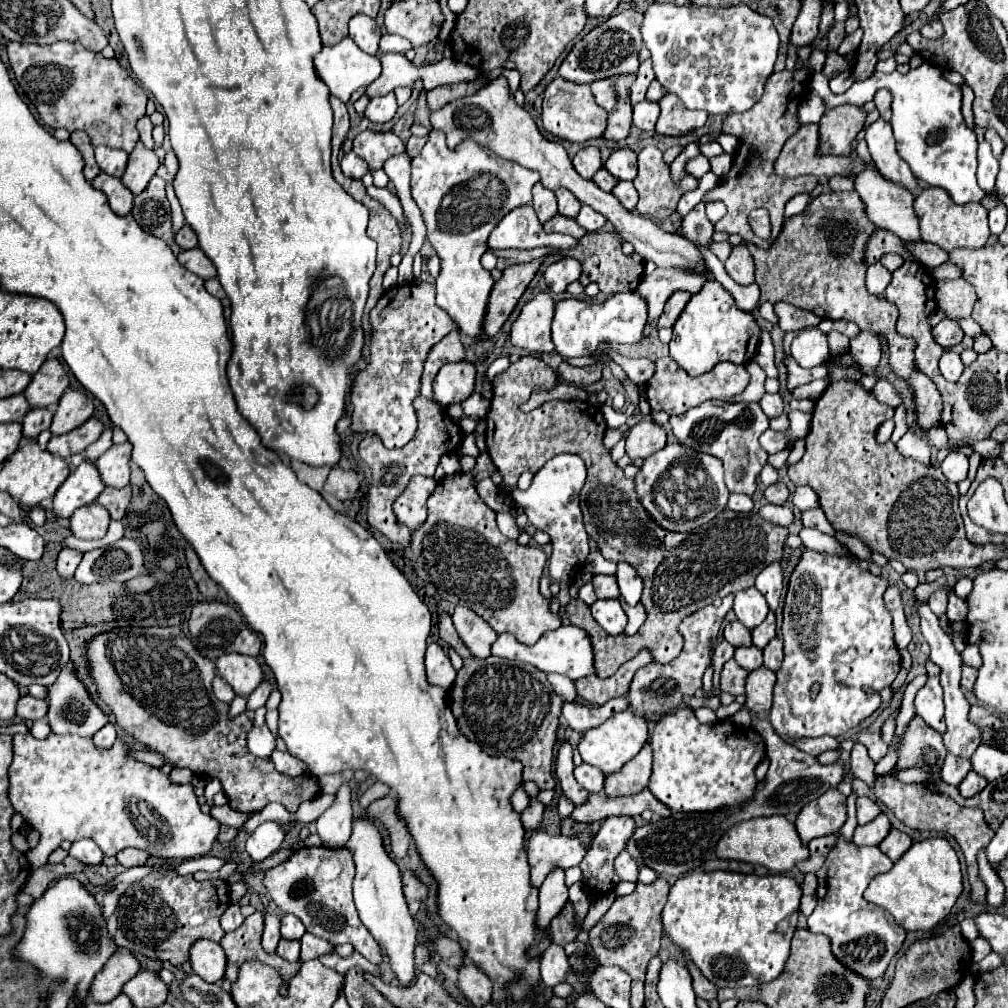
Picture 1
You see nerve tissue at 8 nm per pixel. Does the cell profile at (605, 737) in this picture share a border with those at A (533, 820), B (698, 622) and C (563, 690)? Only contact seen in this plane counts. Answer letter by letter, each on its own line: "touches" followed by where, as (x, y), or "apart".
A: apart
B: touches (636, 714)
C: apart

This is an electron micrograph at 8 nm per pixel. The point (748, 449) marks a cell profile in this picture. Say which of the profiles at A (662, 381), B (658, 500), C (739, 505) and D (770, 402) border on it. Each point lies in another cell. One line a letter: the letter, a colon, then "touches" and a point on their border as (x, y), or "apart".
A: touches (697, 405)
B: touches (712, 455)
C: touches (741, 493)
D: touches (763, 411)

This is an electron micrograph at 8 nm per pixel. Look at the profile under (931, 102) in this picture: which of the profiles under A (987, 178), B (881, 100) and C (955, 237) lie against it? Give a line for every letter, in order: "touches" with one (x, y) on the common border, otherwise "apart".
A: touches (976, 170)
B: touches (890, 104)
C: touches (950, 196)

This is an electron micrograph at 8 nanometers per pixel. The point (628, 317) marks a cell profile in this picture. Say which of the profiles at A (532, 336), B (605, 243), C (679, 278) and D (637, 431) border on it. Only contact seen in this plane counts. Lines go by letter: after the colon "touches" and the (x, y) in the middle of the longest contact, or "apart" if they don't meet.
A: touches (551, 327)
B: touches (622, 291)
C: touches (643, 302)
D: apart

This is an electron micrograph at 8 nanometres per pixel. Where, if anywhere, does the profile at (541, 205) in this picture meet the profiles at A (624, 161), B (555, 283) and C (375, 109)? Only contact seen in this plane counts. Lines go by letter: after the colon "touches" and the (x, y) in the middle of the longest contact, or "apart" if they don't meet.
A: apart
B: apart
C: apart

